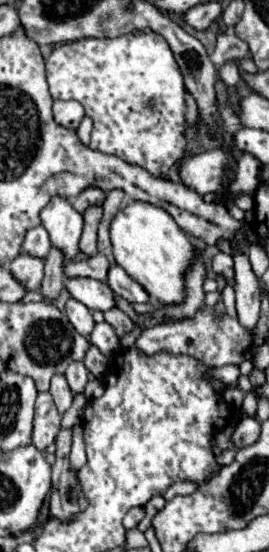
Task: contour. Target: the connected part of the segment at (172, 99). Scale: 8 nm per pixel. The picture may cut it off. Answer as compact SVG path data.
M132 32L120 38L78 40L60 44L46 60L46 78L54 100L78 100L86 116L94 120L92 150L112 154L128 164L148 170L152 176L164 176L186 154L186 86L168 42L154 32Z

